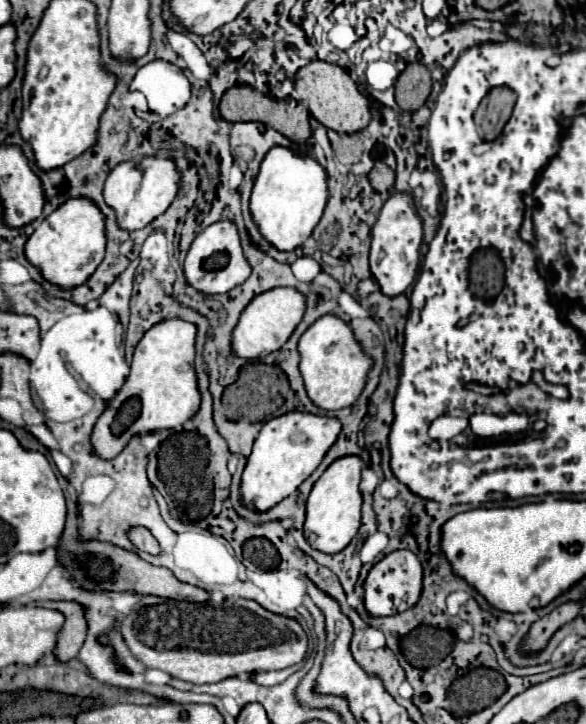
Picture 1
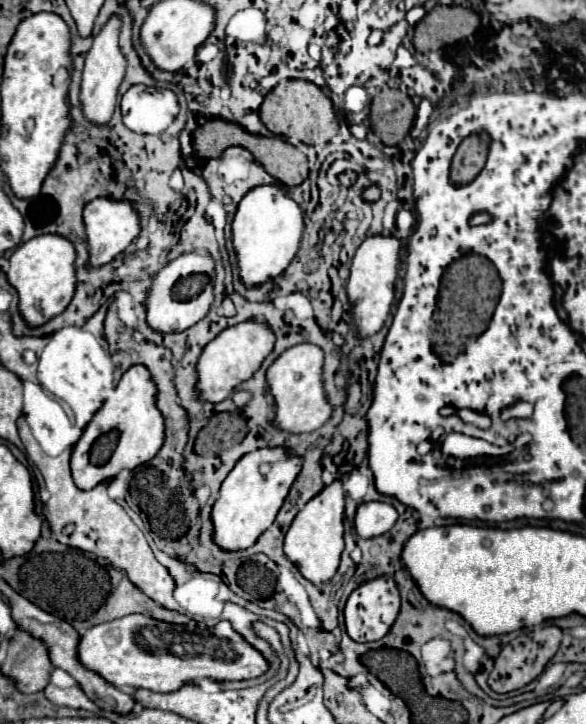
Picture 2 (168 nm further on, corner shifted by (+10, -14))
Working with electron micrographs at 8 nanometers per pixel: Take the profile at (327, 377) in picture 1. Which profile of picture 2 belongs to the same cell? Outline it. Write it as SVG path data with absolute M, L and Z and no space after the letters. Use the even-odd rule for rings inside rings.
M297 344L285 350L267 370L269 390L277 402L275 424L287 432L313 432L331 420L333 406L323 386L323 350L317 344Z

